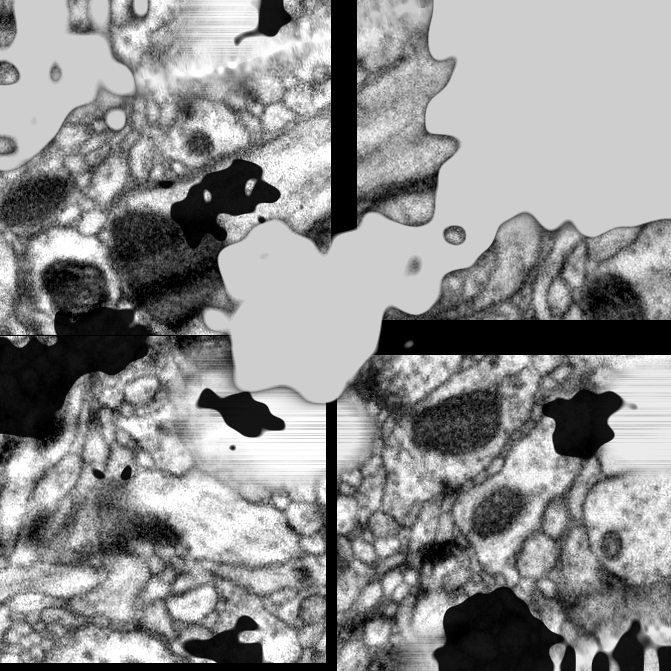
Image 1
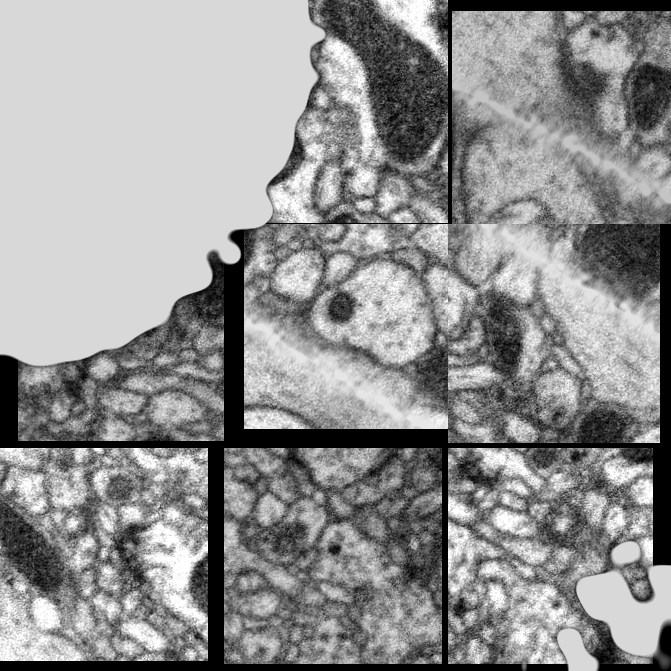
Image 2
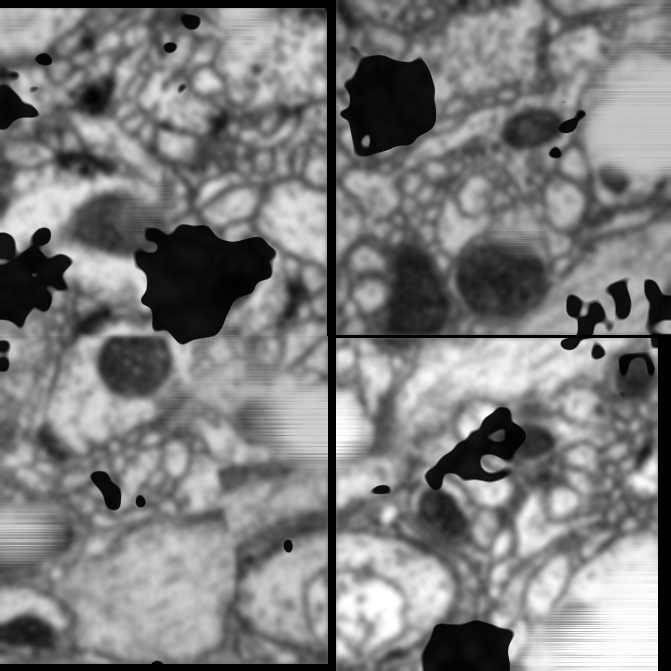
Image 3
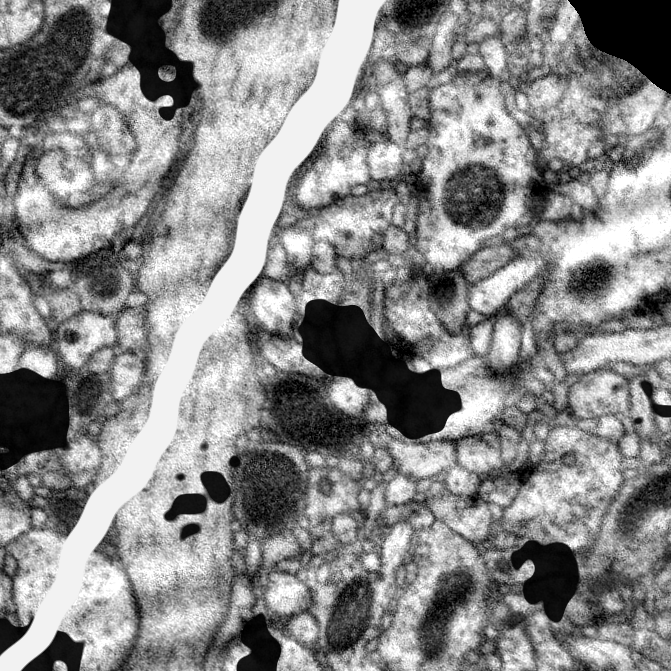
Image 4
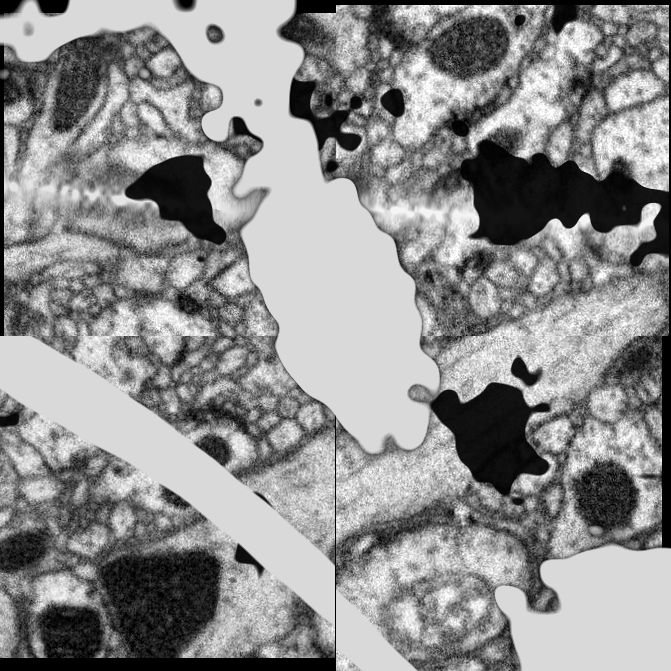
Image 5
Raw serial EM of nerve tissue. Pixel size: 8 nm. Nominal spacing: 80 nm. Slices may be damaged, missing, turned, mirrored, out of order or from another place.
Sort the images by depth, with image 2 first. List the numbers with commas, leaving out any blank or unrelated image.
2, 3, 4, 1, 5

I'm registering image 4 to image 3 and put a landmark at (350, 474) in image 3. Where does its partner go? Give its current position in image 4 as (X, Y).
(190, 242)

